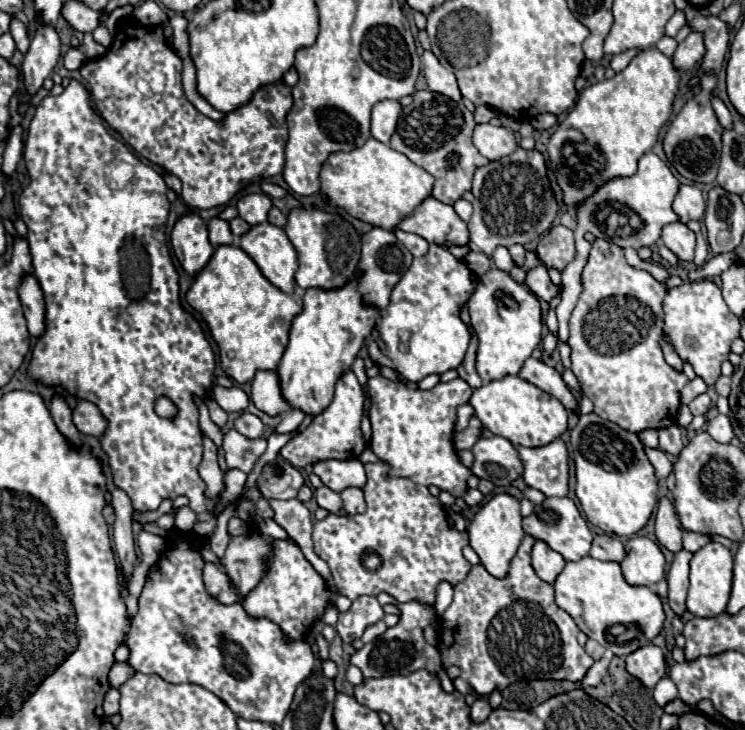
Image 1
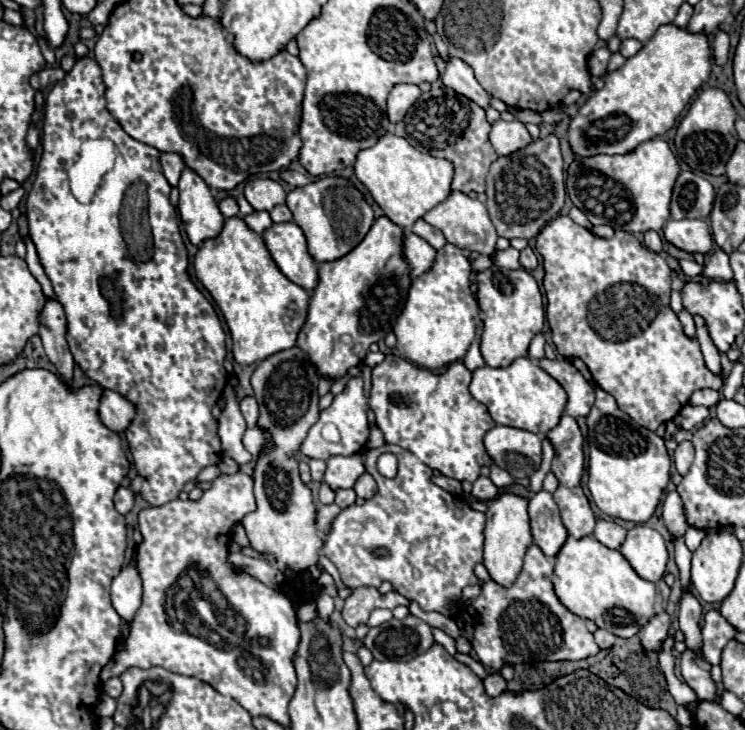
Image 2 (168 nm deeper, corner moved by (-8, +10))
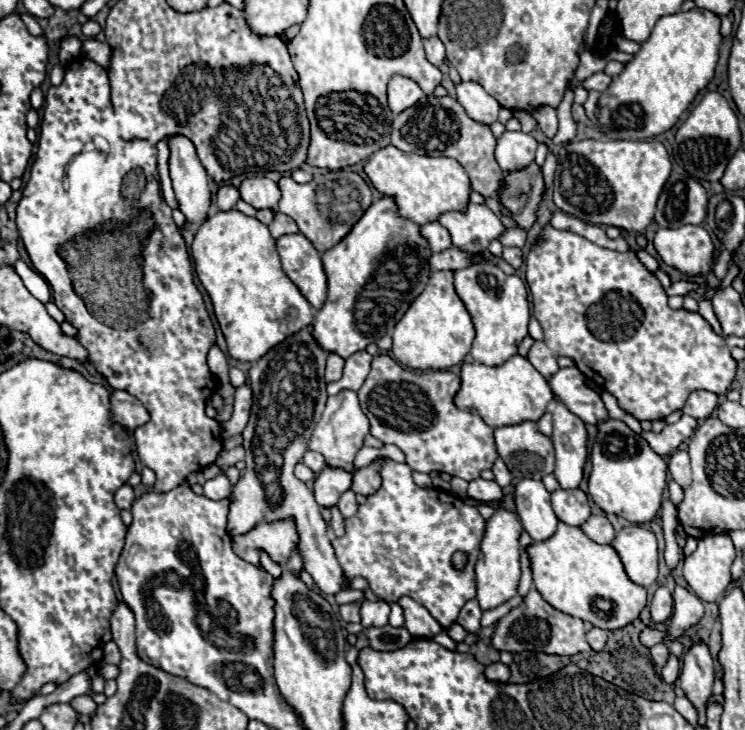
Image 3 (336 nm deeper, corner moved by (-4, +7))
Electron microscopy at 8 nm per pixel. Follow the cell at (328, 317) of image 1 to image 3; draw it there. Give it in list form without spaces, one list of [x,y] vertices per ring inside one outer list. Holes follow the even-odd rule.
[[[384,195],[382,199],[374,201],[360,217],[360,221],[350,229],[350,233],[322,255],[322,263],[328,275],[328,299],[314,321],[314,339],[320,343],[320,347],[348,359],[352,353],[366,349],[368,343],[374,343],[378,335],[386,335],[388,331],[392,331],[396,319],[400,321],[410,303],[424,291],[428,283],[430,255],[432,249],[428,241],[420,237],[420,225],[408,221],[406,217],[400,217],[396,201],[392,201],[392,197]]]

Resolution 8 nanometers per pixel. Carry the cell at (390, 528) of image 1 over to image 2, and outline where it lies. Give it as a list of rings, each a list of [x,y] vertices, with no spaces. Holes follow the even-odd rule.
[[[384,444],[376,450],[368,450],[366,472],[370,472],[378,482],[378,492],[360,506],[344,508],[332,520],[330,532],[324,538],[322,554],[338,568],[342,582],[350,588],[360,588],[360,586],[378,588],[382,582],[388,580],[396,592],[400,592],[408,600],[418,602],[422,610],[426,612],[434,610],[434,612],[452,616],[452,612],[448,610],[448,604],[460,598],[464,586],[480,582],[474,576],[472,568],[476,562],[482,562],[482,554],[484,554],[482,552],[482,542],[484,542],[482,530],[486,522],[484,514],[470,510],[462,498],[436,486],[432,482],[432,470],[426,464],[422,464],[414,454],[410,454],[400,446]],[[384,452],[392,452],[398,458],[396,478],[384,478],[376,470],[376,460]]]

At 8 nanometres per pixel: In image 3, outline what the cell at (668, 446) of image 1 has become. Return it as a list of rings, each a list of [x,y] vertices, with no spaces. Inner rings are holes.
[[[676,451],[670,455],[670,461],[668,461],[668,469],[672,473],[672,479],[682,487],[686,489],[690,483],[692,483],[692,471],[690,471],[690,457],[686,451]]]

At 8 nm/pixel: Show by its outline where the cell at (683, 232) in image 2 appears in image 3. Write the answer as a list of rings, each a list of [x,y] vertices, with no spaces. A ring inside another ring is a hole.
[[[682,225],[680,229],[658,229],[654,247],[660,259],[686,277],[706,275],[712,269],[714,243],[702,225]]]

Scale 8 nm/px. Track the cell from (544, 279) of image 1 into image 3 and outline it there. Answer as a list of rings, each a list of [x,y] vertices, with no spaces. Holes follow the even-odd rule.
[[[504,247],[502,251],[502,259],[506,263],[510,263],[514,269],[518,269],[522,265],[522,251],[518,247]]]

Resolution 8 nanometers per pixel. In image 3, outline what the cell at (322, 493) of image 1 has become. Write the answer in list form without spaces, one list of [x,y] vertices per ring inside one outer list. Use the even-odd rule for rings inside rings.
[[[348,489],[346,493],[342,493],[340,503],[338,503],[338,509],[340,509],[340,513],[342,513],[344,517],[352,517],[352,515],[356,513],[358,503],[356,503],[356,495],[354,495],[354,491]]]

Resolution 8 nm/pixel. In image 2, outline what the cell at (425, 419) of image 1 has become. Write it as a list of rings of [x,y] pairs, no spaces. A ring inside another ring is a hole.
[[[388,354],[386,360],[372,370],[370,392],[370,408],[376,414],[376,424],[384,440],[402,446],[420,462],[448,478],[474,482],[480,476],[482,464],[488,462],[482,438],[496,424],[488,408],[470,396],[470,380],[472,372],[462,362],[454,362],[448,372],[436,376],[412,366],[400,356]]]

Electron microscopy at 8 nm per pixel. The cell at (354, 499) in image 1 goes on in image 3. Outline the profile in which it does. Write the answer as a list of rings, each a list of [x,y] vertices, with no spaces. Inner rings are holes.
[[[376,457],[370,465],[358,469],[352,477],[352,491],[360,495],[372,495],[380,487],[380,465],[384,463],[384,457]]]

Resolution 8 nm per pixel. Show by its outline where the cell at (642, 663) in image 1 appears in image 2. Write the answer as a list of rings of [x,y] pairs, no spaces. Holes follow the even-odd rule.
[[[660,612],[640,630],[640,642],[644,642],[644,646],[648,646],[652,652],[660,652],[664,640],[668,638],[668,628],[670,618],[666,612]]]

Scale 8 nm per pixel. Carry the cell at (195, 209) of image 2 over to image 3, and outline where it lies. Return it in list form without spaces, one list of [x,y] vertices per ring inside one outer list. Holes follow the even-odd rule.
[[[166,137],[170,147],[170,179],[180,203],[180,211],[186,215],[188,223],[202,223],[210,207],[208,175],[202,167],[196,147],[188,137]]]

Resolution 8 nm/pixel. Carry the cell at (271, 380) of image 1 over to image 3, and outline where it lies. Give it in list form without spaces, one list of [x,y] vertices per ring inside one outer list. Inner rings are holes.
[[[312,325],[300,333],[286,337],[280,345],[272,347],[250,369],[250,385],[254,391],[254,405],[250,421],[242,433],[242,447],[246,449],[246,469],[230,493],[228,531],[242,535],[260,521],[276,521],[294,517],[300,533],[298,553],[304,557],[306,571],[326,595],[336,595],[348,589],[348,579],[340,573],[334,549],[328,543],[328,527],[320,515],[312,491],[294,477],[294,465],[308,451],[308,443],[316,423],[326,405],[326,351],[320,349],[312,337]]]

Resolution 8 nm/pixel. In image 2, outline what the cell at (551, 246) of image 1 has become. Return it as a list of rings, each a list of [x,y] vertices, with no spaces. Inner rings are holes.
[[[558,216],[538,234],[536,252],[542,256],[546,270],[546,316],[558,354],[564,358],[578,356],[588,366],[596,384],[612,394],[620,410],[640,426],[656,430],[682,410],[694,390],[722,388],[722,378],[704,366],[698,342],[684,336],[680,320],[670,308],[670,266],[660,254],[644,248],[630,232],[600,238],[568,216]]]

